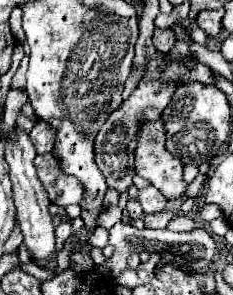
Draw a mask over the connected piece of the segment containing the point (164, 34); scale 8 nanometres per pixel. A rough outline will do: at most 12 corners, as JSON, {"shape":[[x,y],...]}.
{"shape":[[155,29],[153,45],[167,53],[175,43],[171,29]]}

